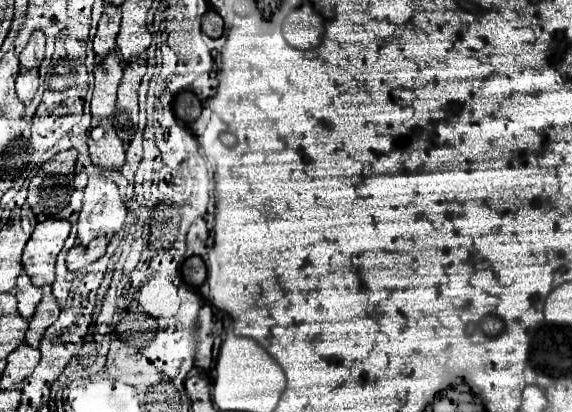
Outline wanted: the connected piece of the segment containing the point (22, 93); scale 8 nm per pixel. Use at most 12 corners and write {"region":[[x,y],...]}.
{"region":[[37,70],[17,76],[17,98],[27,104],[39,86]]}

